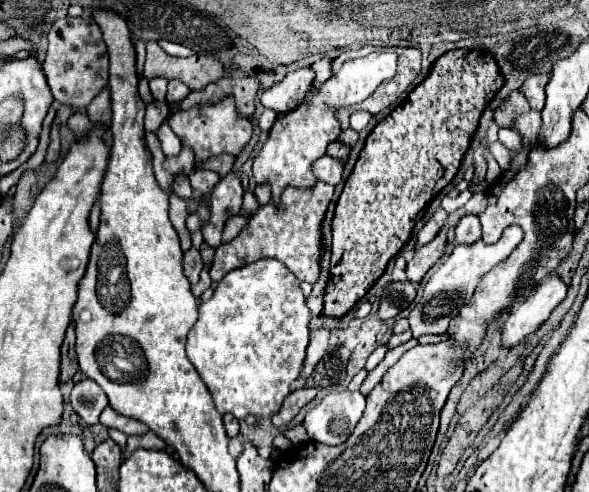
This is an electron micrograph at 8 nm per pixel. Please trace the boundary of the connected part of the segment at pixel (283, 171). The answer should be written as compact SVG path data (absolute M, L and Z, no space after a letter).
M375 51L365 57L357 57L351 61L345 61L337 75L333 75L329 81L323 83L321 91L317 95L307 93L303 103L287 113L279 115L275 125L269 131L269 139L265 141L263 149L253 159L253 177L257 183L271 183L273 201L279 201L279 195L285 185L295 187L311 187L317 183L317 179L311 175L311 163L325 155L325 149L329 143L337 139L341 133L341 127L333 115L335 109L345 105L355 105L365 101L373 95L373 91L387 79L395 75L397 67L397 55L395 51Z

